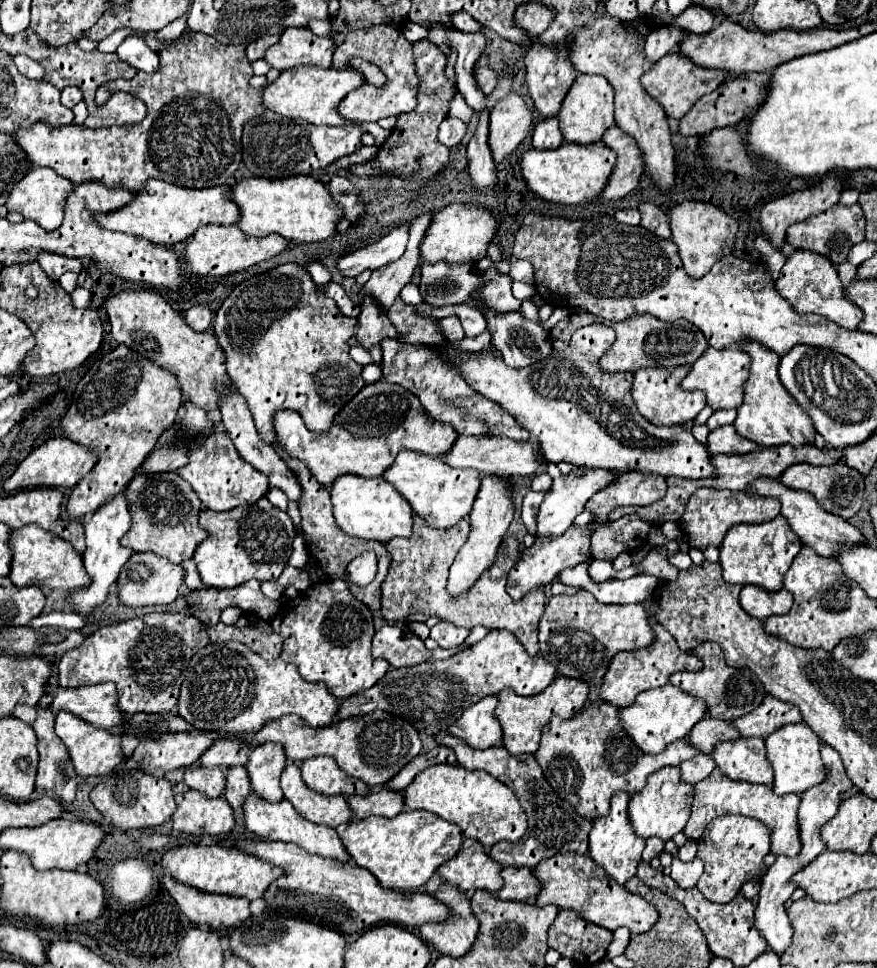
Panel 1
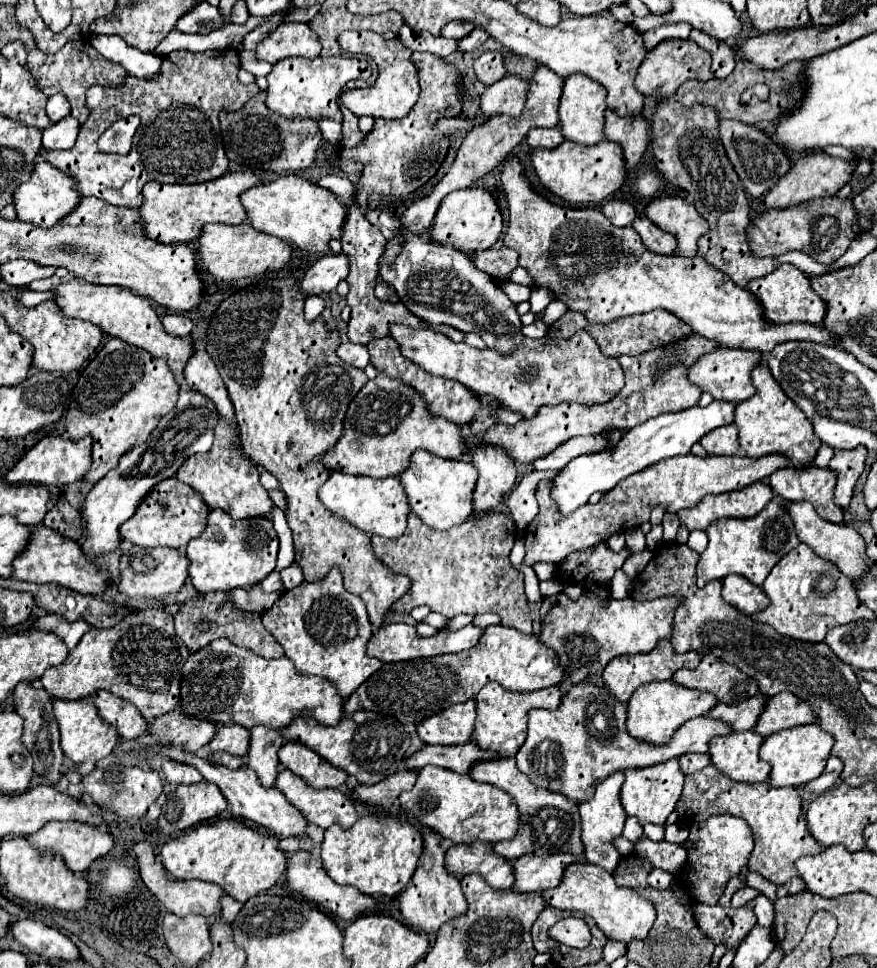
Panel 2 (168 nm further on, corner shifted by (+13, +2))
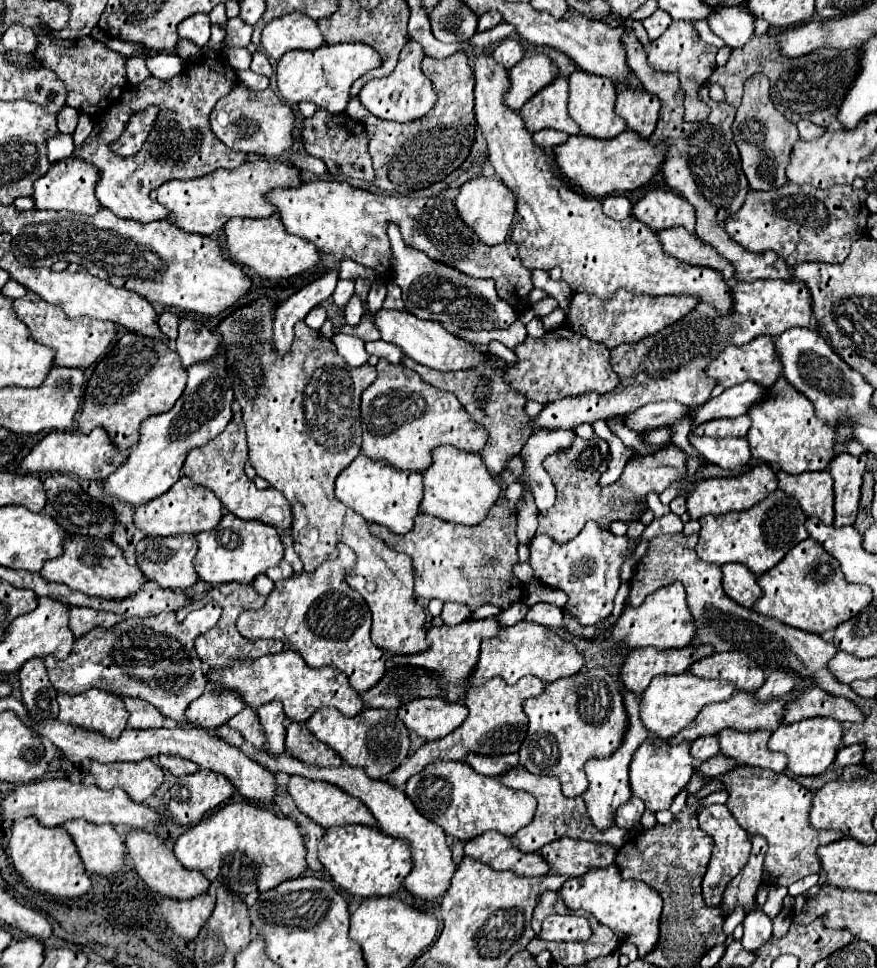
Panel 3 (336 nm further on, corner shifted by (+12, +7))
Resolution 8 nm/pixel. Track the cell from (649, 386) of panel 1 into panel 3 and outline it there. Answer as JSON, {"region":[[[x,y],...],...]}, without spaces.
{"region":[[[757,280],[757,282],[729,282],[729,290],[733,294],[733,310],[729,314],[717,314],[713,306],[707,302],[699,302],[689,314],[685,314],[681,320],[677,320],[671,326],[665,326],[661,332],[651,334],[635,344],[621,344],[611,350],[611,368],[619,376],[619,386],[611,390],[609,394],[597,394],[597,392],[585,392],[575,398],[561,398],[555,402],[545,404],[541,414],[533,418],[533,426],[543,428],[565,428],[571,430],[583,422],[593,424],[595,420],[609,420],[615,416],[625,416],[649,402],[659,400],[677,400],[681,404],[703,404],[711,398],[711,390],[715,388],[715,380],[705,374],[705,366],[717,358],[727,346],[741,346],[751,342],[753,338],[761,334],[779,336],[781,332],[793,328],[793,326],[809,326],[811,324],[811,294],[807,286],[799,280],[785,282],[785,280]]]}

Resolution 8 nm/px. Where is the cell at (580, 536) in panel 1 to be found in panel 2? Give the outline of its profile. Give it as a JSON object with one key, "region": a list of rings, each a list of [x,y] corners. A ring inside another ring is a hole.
{"region":[[[692,453],[678,455],[672,459],[662,459],[648,469],[636,475],[630,475],[628,479],[624,479],[624,483],[618,483],[612,491],[608,491],[596,505],[578,507],[572,515],[564,519],[556,513],[556,505],[548,493],[550,481],[542,481],[536,491],[540,513],[526,527],[524,565],[532,567],[540,561],[560,563],[574,551],[582,551],[586,547],[606,541],[614,533],[622,533],[624,525],[626,525],[626,531],[640,527],[642,523],[650,519],[654,505],[664,507],[666,513],[678,513],[684,507],[696,507],[706,495],[718,495],[718,493],[742,489],[746,485],[762,481],[764,477],[772,475],[776,469],[782,469],[786,465],[788,465],[788,459],[784,459],[784,455],[764,455],[764,459],[748,459],[748,457],[736,457],[736,455],[734,457],[726,457],[726,455],[698,457]],[[652,475],[656,475],[656,479]],[[672,495],[674,495],[674,503],[672,503]]]}

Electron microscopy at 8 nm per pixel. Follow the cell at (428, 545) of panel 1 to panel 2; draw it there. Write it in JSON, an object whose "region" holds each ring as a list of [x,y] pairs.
{"region":[[[410,513],[408,527],[402,537],[386,539],[372,535],[374,555],[396,575],[410,579],[410,589],[392,607],[392,613],[410,613],[418,605],[426,605],[444,617],[460,613],[496,613],[502,625],[514,627],[524,635],[532,633],[528,599],[524,593],[524,575],[510,565],[510,551],[516,539],[514,523],[504,513],[486,513],[480,523],[466,521],[446,531],[430,529]]]}

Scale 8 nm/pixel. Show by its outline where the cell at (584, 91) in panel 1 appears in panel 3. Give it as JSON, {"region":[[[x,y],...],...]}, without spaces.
{"region":[[[573,72],[569,78],[569,116],[581,126],[581,132],[593,138],[615,138],[627,130],[623,118],[615,114],[615,100],[617,100],[617,86],[603,76],[589,74],[589,72]]]}

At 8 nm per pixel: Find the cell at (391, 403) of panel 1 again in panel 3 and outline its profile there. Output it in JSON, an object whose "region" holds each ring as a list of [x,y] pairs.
{"region":[[[379,360],[377,380],[361,396],[361,426],[363,444],[361,450],[369,458],[389,460],[399,470],[423,472],[429,468],[431,452],[437,446],[451,444],[465,452],[481,452],[487,444],[487,430],[473,422],[461,402],[435,386],[427,384],[413,370],[393,366],[391,362]]]}

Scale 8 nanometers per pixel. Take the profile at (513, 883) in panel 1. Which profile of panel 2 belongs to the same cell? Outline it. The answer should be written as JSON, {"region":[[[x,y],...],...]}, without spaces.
{"region":[[[556,853],[556,855],[544,855],[544,857],[522,855],[512,863],[512,869],[514,869],[512,889],[518,893],[552,889],[560,883],[564,867],[574,861],[584,861],[584,859],[568,853]]]}

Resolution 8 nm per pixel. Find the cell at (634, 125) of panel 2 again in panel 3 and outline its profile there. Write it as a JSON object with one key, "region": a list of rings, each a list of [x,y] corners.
{"region":[[[627,86],[617,96],[615,112],[627,122],[629,130],[635,130],[641,138],[649,138],[659,118],[659,98],[647,90]]]}

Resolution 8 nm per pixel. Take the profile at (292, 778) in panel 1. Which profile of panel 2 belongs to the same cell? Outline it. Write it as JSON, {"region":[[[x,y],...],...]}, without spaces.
{"region":[[[284,769],[276,777],[276,787],[308,819],[322,829],[338,823],[348,829],[358,821],[358,811],[338,789],[312,789],[298,775]]]}

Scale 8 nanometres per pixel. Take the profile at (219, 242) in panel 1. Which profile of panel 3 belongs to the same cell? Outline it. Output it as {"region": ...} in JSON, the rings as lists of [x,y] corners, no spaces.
{"region":[[[277,214],[269,218],[259,218],[259,220],[233,218],[227,222],[223,232],[225,232],[227,256],[233,262],[251,268],[263,278],[291,278],[295,274],[301,274],[313,268],[321,260],[321,252],[317,250],[317,246],[309,244],[299,236],[289,234]]]}

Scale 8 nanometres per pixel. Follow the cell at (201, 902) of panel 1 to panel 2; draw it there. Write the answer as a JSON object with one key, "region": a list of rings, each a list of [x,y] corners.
{"region":[[[140,841],[134,845],[134,853],[138,857],[138,867],[140,867],[140,877],[144,881],[144,885],[150,889],[152,895],[158,897],[158,901],[174,915],[178,917],[186,917],[186,915],[192,915],[192,913],[198,913],[198,915],[204,915],[206,919],[210,917],[216,917],[220,915],[222,907],[220,907],[220,897],[224,897],[224,889],[222,887],[216,887],[216,883],[206,883],[206,881],[178,881],[178,879],[172,879],[166,875],[162,863],[156,859],[158,855],[154,853],[152,845],[146,843],[146,841]]]}

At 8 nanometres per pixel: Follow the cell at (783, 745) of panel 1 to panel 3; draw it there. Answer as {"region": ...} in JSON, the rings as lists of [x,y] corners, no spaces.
{"region":[[[807,718],[795,724],[781,724],[769,738],[769,750],[783,752],[789,758],[787,768],[795,776],[823,774],[835,760],[837,750],[843,746],[843,726],[835,718]]]}

